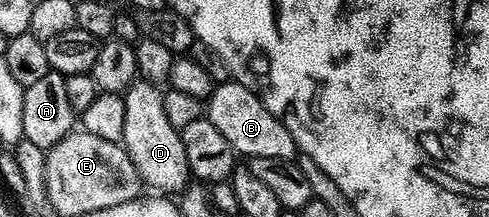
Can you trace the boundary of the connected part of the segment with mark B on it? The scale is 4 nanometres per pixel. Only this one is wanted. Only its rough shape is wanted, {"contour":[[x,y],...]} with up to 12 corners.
{"contour":[[247,86],[214,87],[207,118],[238,157],[293,160],[283,122]]}

